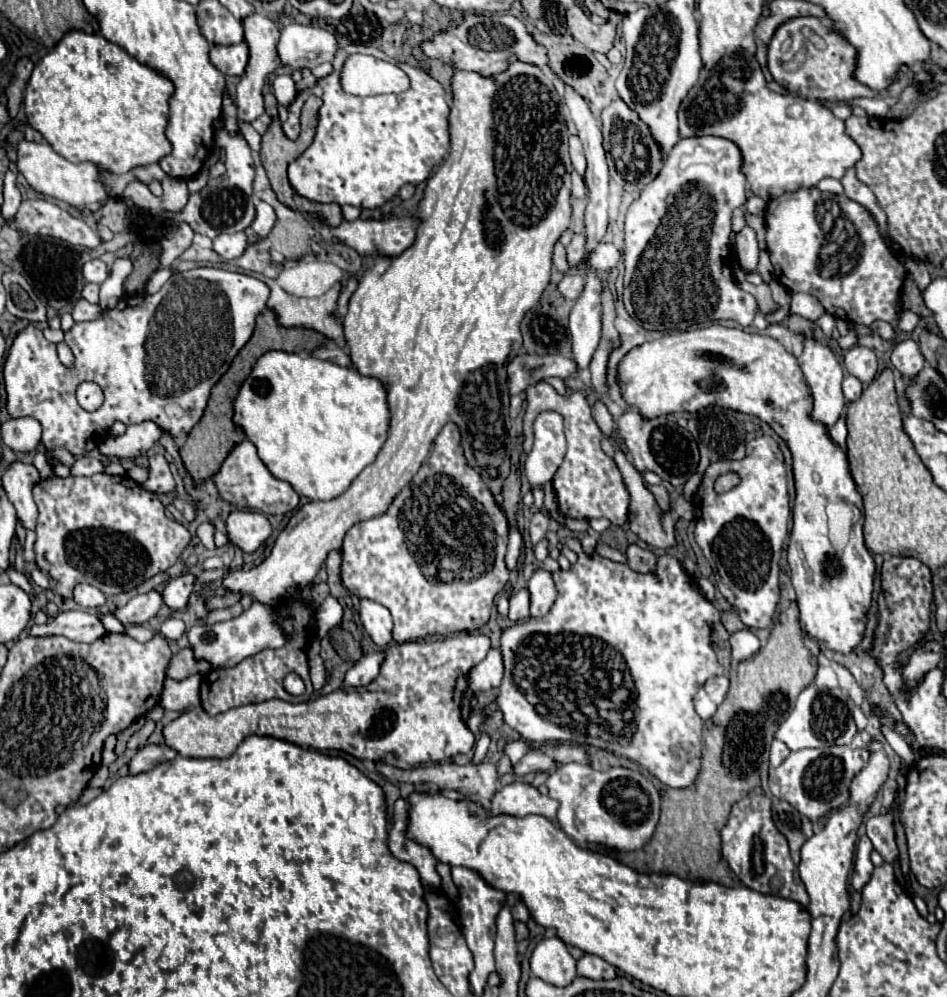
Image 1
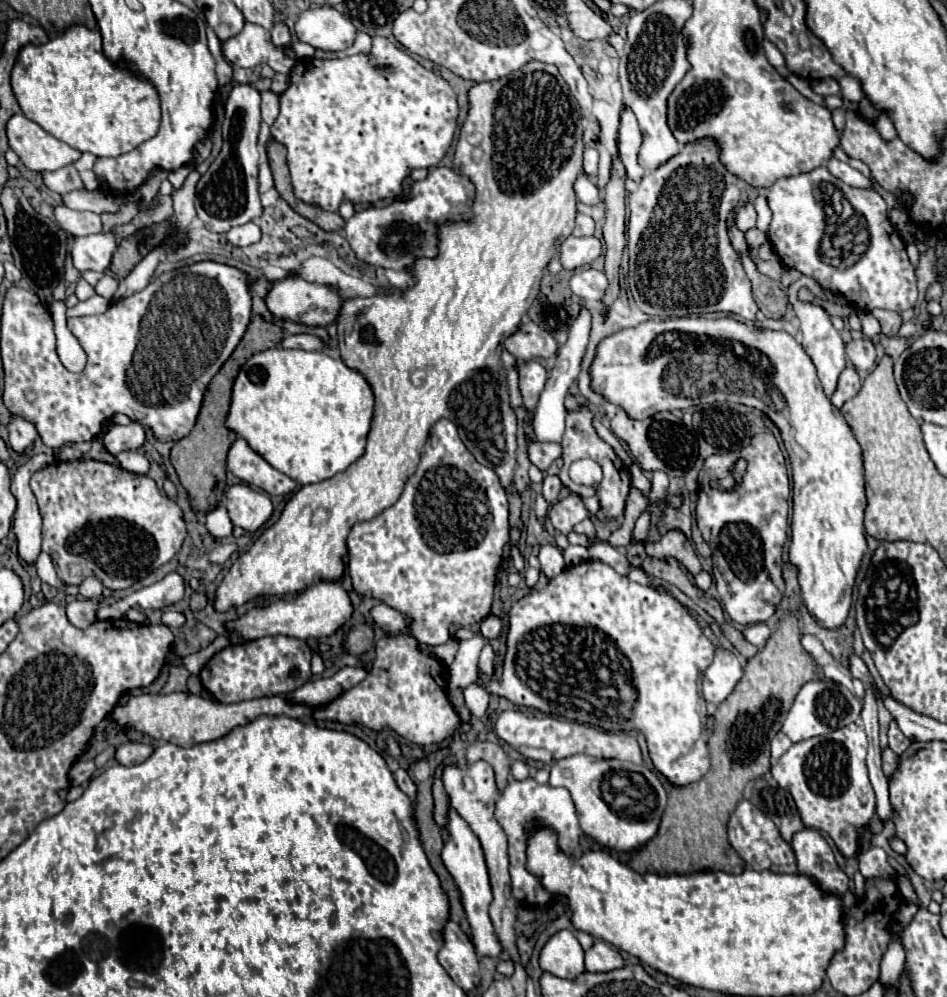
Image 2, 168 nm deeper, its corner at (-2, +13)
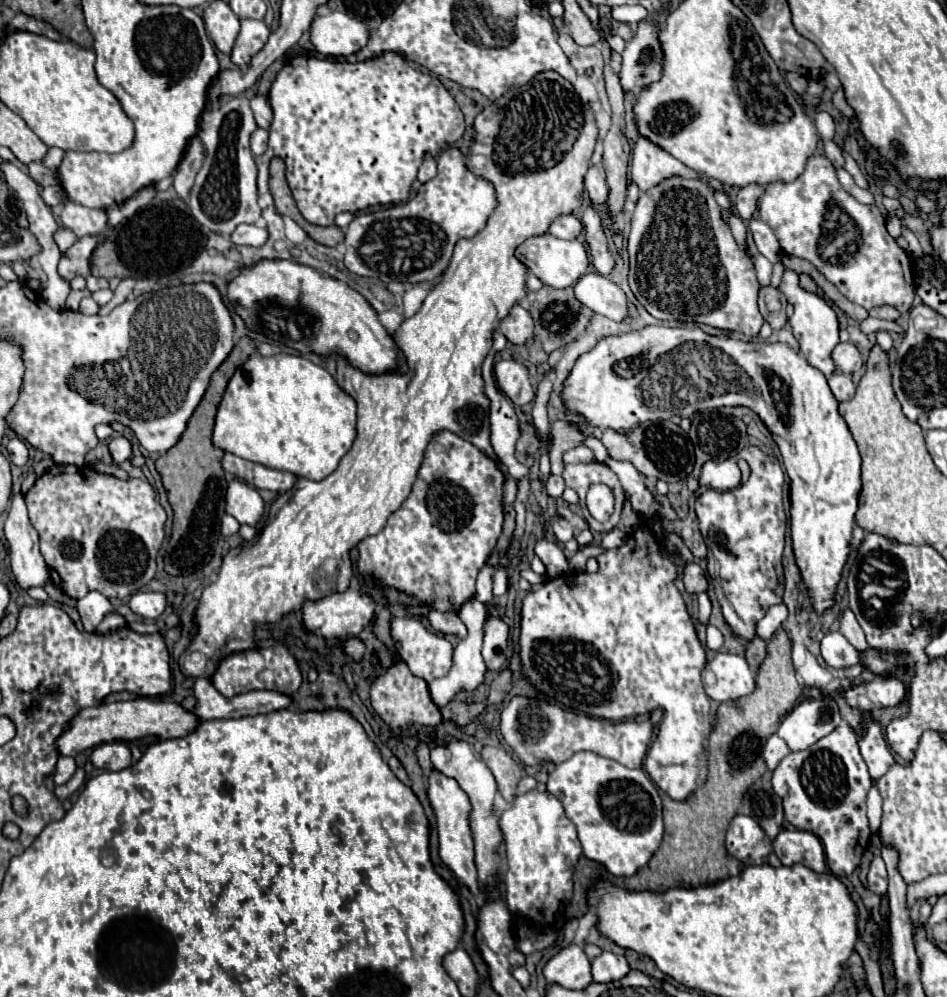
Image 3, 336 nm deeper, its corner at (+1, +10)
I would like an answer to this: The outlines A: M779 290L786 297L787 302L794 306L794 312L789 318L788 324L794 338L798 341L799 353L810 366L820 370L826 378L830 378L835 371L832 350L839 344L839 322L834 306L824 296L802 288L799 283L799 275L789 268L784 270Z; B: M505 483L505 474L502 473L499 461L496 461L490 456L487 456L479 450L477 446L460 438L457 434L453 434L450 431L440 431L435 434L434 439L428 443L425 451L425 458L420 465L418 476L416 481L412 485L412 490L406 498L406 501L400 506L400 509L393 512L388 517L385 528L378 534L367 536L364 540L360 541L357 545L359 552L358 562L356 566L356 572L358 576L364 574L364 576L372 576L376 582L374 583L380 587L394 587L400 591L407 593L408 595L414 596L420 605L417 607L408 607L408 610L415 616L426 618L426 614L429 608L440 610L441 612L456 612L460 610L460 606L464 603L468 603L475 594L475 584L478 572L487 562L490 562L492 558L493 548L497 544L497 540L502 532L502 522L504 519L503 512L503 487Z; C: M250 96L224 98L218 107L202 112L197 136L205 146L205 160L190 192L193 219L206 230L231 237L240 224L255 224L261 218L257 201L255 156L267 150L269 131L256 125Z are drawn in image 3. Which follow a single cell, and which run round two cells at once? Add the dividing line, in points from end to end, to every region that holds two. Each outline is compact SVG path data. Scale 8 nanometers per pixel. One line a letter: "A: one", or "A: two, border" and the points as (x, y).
A: one
B: one
C: two, border (259, 127), (250, 135), (248, 142), (249, 150), (255, 155)

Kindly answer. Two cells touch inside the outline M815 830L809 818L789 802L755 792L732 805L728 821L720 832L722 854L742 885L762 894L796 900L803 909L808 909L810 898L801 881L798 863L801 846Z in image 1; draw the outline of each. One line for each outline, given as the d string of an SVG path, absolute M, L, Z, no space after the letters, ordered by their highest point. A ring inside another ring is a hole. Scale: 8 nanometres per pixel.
M765 792L747 795L732 805L728 821L720 832L722 854L742 885L762 894L796 900L803 909L808 909L809 895L801 881L798 865L790 857L786 839L774 826L771 805L772 798Z
M772 798L771 814L774 826L783 834L790 850L790 857L795 865L800 862L800 848L809 840L816 827L809 818L799 813L794 806L785 800Z

